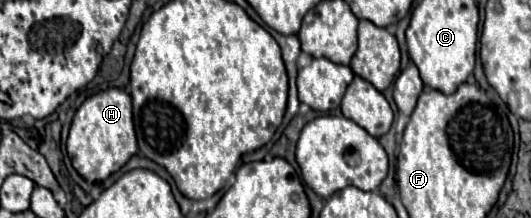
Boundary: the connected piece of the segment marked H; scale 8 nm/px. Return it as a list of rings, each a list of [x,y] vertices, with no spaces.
[[[108,88],[86,98],[74,114],[66,152],[78,174],[90,182],[102,182],[110,174],[118,172],[138,152],[130,94],[122,88]]]

